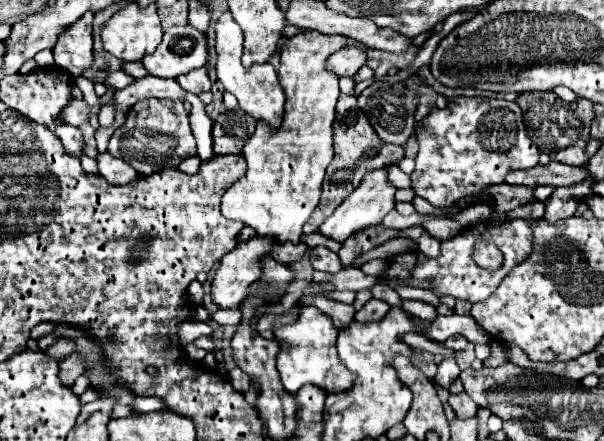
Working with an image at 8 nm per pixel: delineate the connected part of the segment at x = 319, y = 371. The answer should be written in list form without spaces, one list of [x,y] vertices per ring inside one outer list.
[[[304,306],[298,320],[290,326],[280,326],[274,328],[274,336],[284,340],[284,352],[280,352],[280,356],[276,358],[276,368],[280,372],[280,380],[284,384],[284,388],[292,394],[296,394],[304,384],[314,384],[318,388],[322,388],[328,394],[340,394],[346,392],[348,388],[352,388],[352,380],[354,374],[348,372],[336,354],[336,336],[338,330],[334,328],[332,320],[322,314],[320,310],[316,310],[314,306]]]

